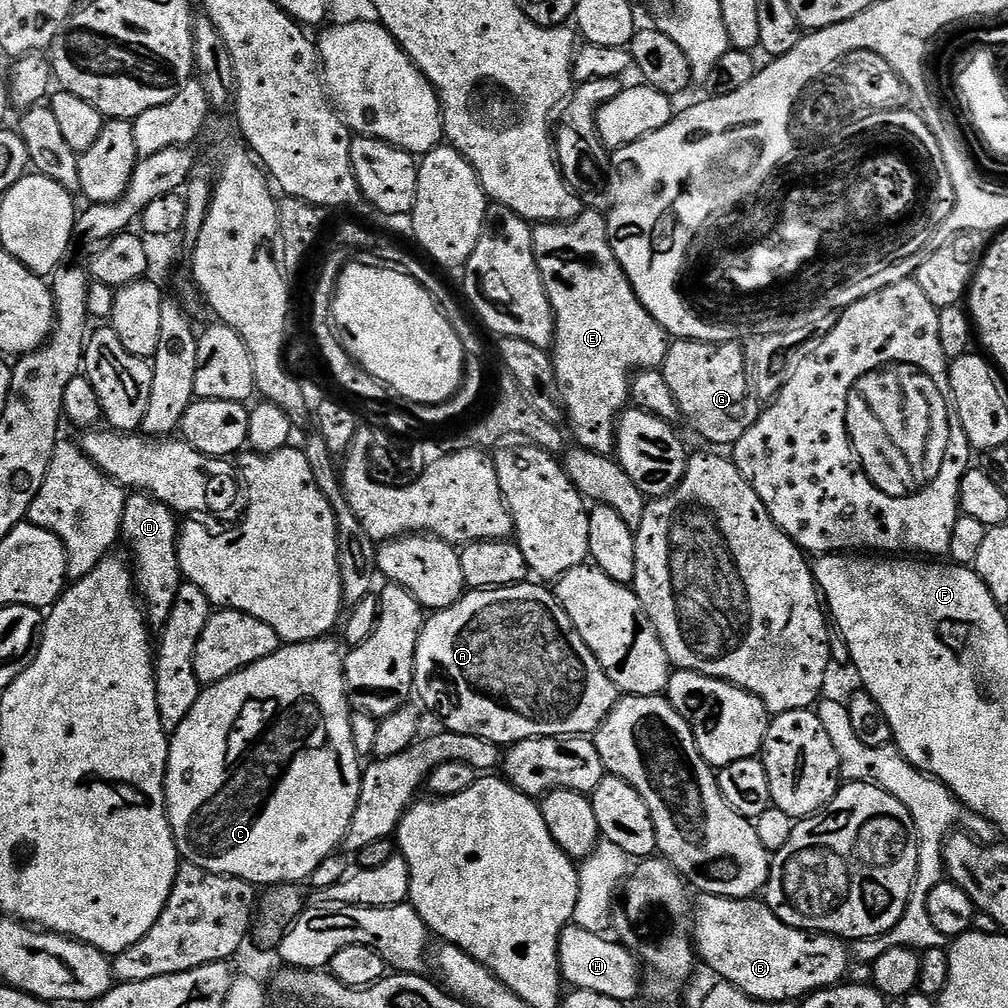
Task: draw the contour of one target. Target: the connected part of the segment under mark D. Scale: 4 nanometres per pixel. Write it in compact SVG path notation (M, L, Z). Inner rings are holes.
M132 494L127 497L124 513L121 518L121 533L123 543L128 543L132 551L130 564L134 569L136 591L142 597L146 605L146 615L153 625L163 626L170 618L170 610L174 606L174 600L178 598L178 590L182 583L180 575L180 563L178 562L178 550L176 544L180 540L181 525L178 523L177 513L167 508L160 500L154 499L147 494Z

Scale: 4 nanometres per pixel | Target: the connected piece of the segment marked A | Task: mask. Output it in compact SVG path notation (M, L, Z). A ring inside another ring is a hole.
M525 582L523 584L513 584L510 588L482 588L479 590L465 591L454 606L433 611L425 619L424 629L418 640L418 650L416 651L416 678L414 681L414 692L420 700L432 712L440 715L440 720L445 729L449 732L457 732L462 735L474 735L480 739L499 746L511 746L519 740L533 740L535 736L588 736L595 733L600 727L600 723L610 714L610 710L616 707L618 690L610 682L610 678L602 670L598 658L582 642L582 634L574 630L574 622L566 614L566 610L556 599L555 591L548 592L539 583Z

